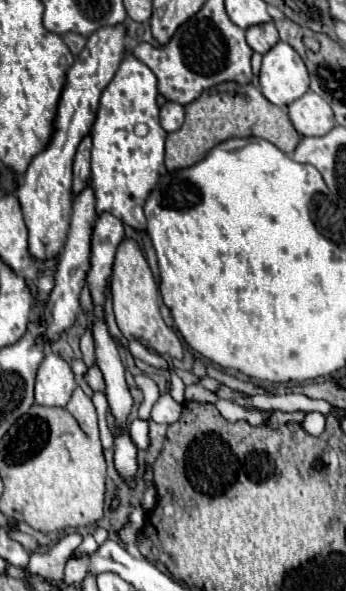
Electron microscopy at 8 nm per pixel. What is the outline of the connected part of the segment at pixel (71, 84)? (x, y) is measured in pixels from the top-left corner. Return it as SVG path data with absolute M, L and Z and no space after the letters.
M115 24L115 26L103 26L87 38L87 46L75 58L75 64L67 72L67 84L59 100L59 112L55 120L53 138L49 146L31 160L23 176L23 182L17 190L17 200L21 204L21 212L29 232L29 254L37 262L57 258L57 254L61 252L65 244L71 208L73 208L73 190L71 190L73 156L75 156L77 144L81 142L85 134L89 134L93 126L101 92L111 82L123 56L127 54L125 34L127 34L127 26Z

